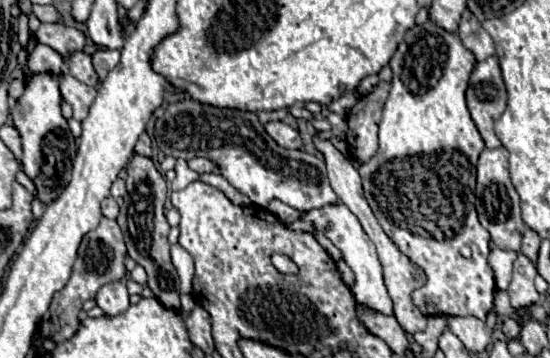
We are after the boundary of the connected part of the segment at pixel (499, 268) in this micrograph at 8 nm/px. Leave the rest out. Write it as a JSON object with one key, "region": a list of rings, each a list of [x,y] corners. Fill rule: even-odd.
{"region":[[[494,247],[488,255],[488,263],[494,271],[494,279],[496,279],[496,285],[498,289],[508,289],[508,283],[512,279],[512,265],[516,261],[518,253],[516,251],[504,251],[504,249],[498,249]]]}

